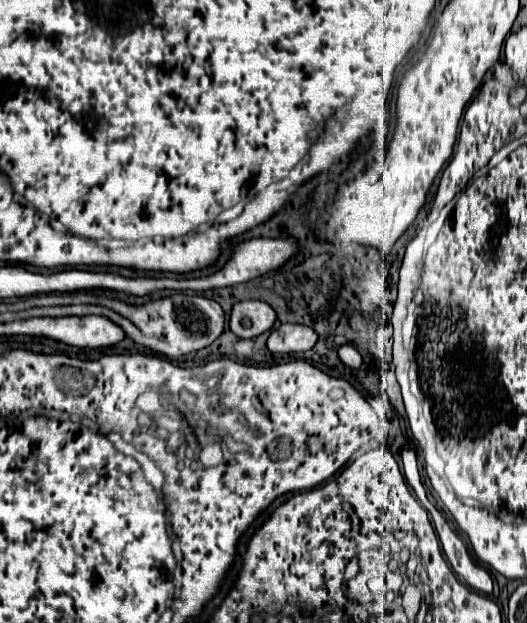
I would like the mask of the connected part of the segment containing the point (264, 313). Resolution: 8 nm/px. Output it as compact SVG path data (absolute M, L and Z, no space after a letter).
M237 301L231 309L229 329L241 339L253 339L275 323L275 311L265 301Z

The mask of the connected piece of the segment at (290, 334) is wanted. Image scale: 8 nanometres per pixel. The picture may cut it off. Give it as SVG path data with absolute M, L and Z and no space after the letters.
M285 323L269 335L267 349L271 353L299 353L299 351L309 351L315 345L315 341L317 333L311 327Z

